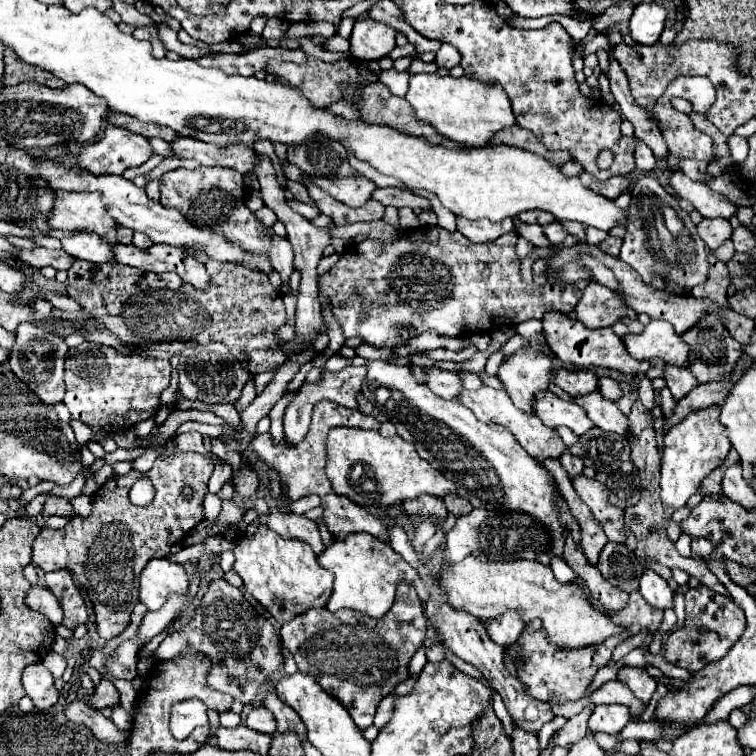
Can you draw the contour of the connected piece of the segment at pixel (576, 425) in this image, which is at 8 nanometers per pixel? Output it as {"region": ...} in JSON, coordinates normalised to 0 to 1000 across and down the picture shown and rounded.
{"region":[[[712,517],[712,522],[706,522],[704,538],[706,538],[706,549],[712,549],[717,560],[730,567],[746,562],[757,567],[762,575],[772,575],[778,567],[786,565],[786,560],[778,554],[775,544],[767,536],[757,530],[746,530],[730,517]]]}

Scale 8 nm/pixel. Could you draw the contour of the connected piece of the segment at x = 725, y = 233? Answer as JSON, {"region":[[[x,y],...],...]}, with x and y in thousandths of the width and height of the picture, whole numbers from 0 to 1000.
{"region":[[[929,290],[921,298],[921,303],[923,303],[926,316],[939,329],[950,329],[968,311],[968,300],[966,300],[966,295],[960,290]]]}

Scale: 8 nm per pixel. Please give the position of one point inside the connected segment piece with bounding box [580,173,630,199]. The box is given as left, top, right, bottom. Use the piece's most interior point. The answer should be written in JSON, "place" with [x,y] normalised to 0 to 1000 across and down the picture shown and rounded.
{"place":[807,250]}

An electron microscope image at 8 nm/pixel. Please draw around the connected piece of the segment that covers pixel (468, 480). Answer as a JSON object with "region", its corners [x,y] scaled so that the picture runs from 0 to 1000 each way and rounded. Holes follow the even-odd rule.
{"region":[[[513,478],[484,480],[487,493],[479,509],[479,522],[526,567],[526,575],[550,591],[553,602],[574,615],[590,634],[601,636],[606,655],[619,660],[624,671],[640,673],[677,673],[696,676],[730,705],[728,731],[743,737],[746,710],[743,700],[754,697],[759,716],[767,716],[767,702],[762,687],[754,681],[746,660],[733,652],[733,631],[728,623],[714,618],[669,570],[653,560],[635,557],[619,538],[601,530],[582,528],[569,517],[563,507],[553,507],[540,483],[519,483]],[[508,512],[516,525],[503,533],[497,517]]]}

